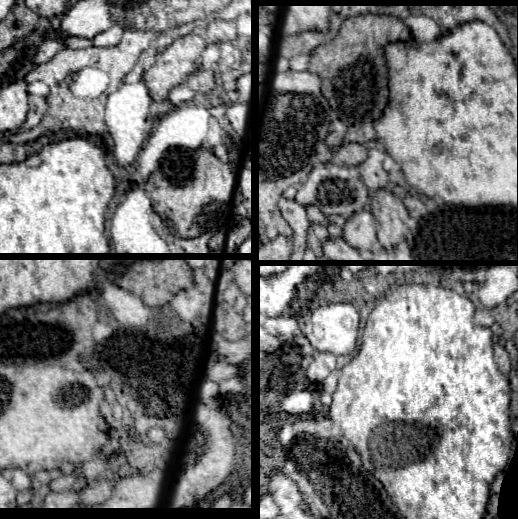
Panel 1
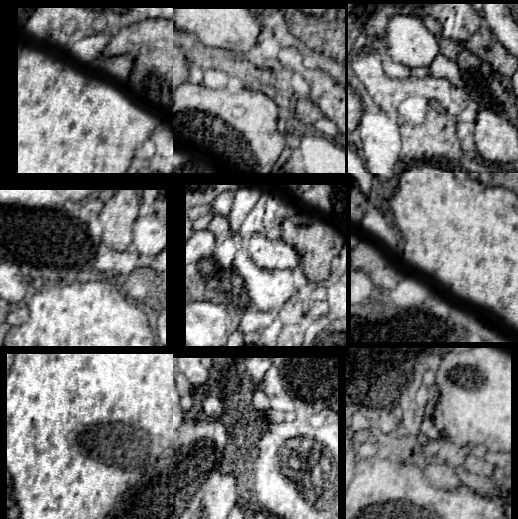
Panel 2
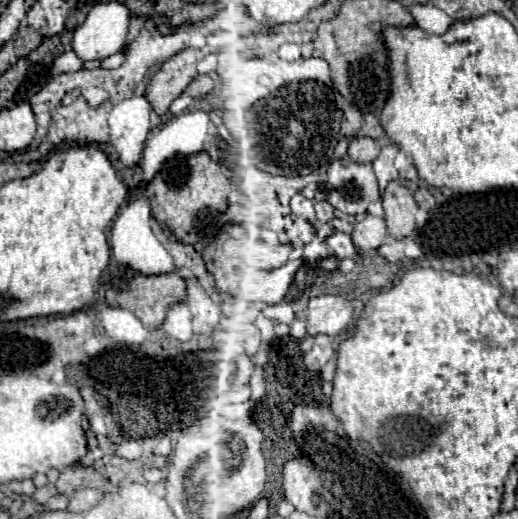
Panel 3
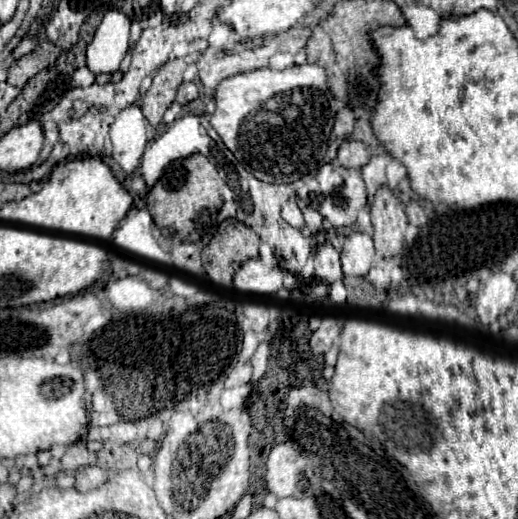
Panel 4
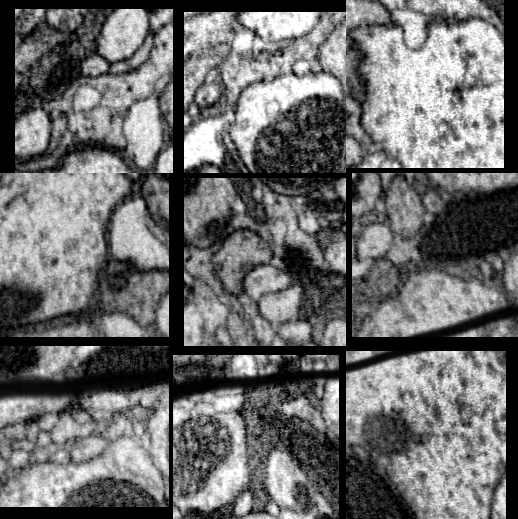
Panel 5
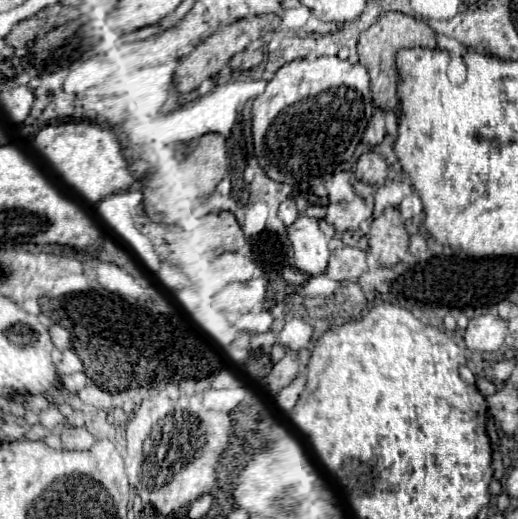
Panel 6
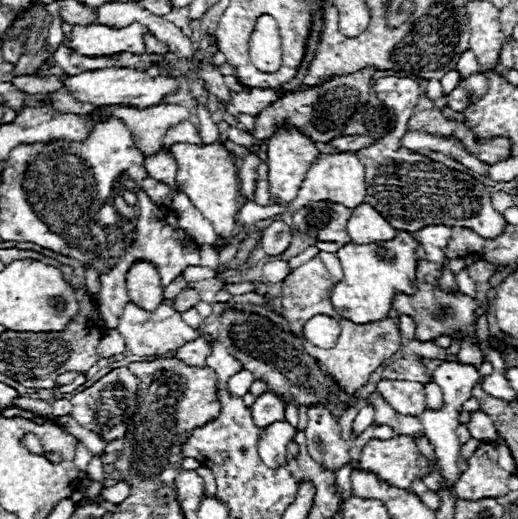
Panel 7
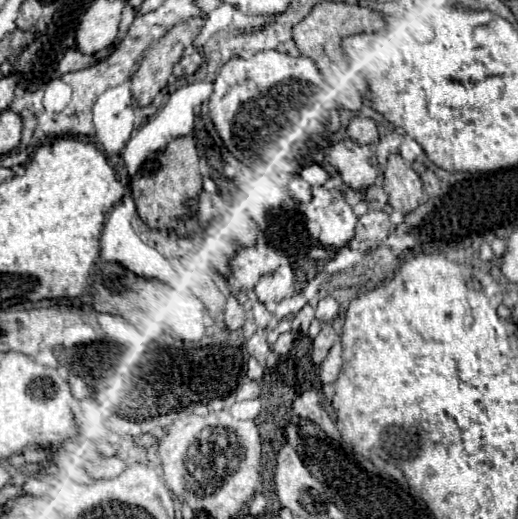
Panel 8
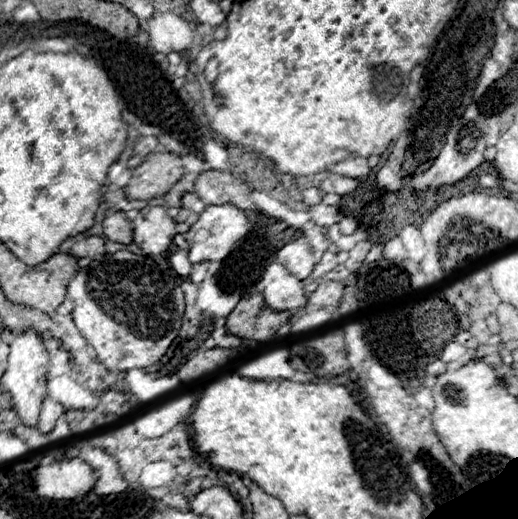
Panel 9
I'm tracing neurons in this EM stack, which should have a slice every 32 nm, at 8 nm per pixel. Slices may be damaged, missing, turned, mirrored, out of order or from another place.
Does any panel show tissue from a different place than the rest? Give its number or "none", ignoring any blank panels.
7

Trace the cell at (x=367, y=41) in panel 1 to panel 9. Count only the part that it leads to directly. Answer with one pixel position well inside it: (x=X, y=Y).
(x=42, y=286)

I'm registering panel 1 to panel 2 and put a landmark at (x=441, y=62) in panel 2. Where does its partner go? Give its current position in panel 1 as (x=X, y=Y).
(x=62, y=35)

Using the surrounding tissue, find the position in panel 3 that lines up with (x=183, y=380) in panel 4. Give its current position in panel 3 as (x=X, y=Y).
(x=187, y=409)

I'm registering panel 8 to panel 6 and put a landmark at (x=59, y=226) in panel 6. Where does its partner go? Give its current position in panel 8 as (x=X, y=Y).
(x=45, y=282)

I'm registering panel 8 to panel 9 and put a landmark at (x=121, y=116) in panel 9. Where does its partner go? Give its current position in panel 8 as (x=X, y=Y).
(x=463, y=167)

